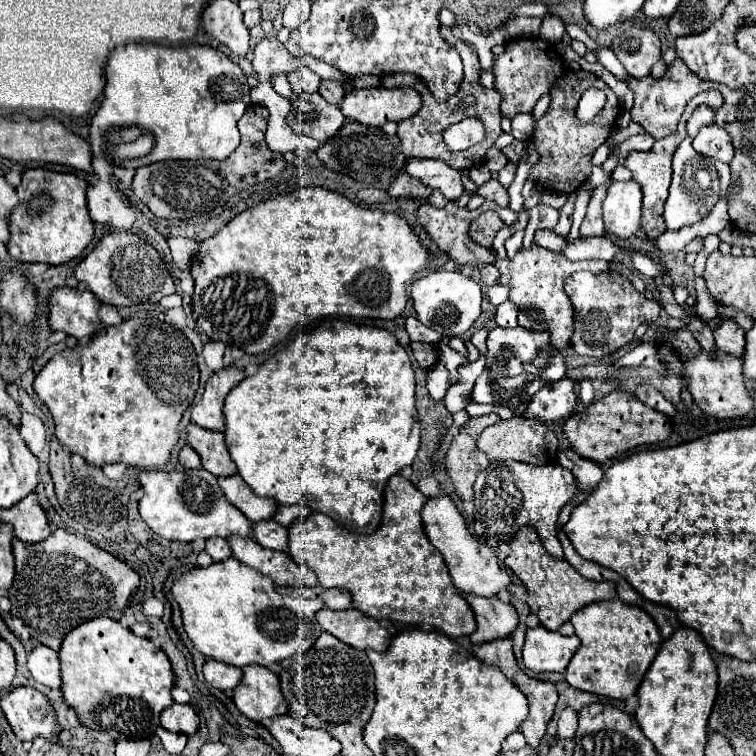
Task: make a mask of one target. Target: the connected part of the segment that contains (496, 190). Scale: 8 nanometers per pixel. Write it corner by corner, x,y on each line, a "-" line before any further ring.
490,179
490,182
482,184
482,186
478,188
478,194
484,196
486,200
496,202
502,207
506,207
509,204
508,190
496,179

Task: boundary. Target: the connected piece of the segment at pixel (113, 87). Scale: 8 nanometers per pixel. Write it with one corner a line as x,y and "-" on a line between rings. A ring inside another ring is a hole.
138,42
116,46
106,64
104,100
92,118
92,154
96,158
108,160
112,166
122,168
140,168
162,160
222,160
240,146
238,120
250,102
248,76
238,64
228,60
212,46
194,44
184,48
170,48
162,44
-
120,142
130,144
130,150
118,150

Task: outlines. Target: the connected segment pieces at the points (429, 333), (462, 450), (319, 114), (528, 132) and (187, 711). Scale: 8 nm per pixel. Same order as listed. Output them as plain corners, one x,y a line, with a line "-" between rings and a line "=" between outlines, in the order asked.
408,316
408,318
406,318
406,330
408,330
412,342
436,344
436,342
442,338
436,330
430,330
430,328
426,328
424,324
420,324
420,320
416,320
416,316
=
484,414
478,418
470,418
458,432
458,436
452,440
452,446
446,452
446,470
454,482
456,494
462,500
472,500
474,492
472,492
472,484
478,476
480,470
490,466
490,460
484,452
480,452
476,448
476,438
480,436
480,432
490,426
496,424
500,418
496,414
=
308,94
308,96
294,96
288,122
294,128
294,132
300,132
304,136
312,136
320,144
326,144
336,136
336,132
344,126
344,114
334,104
328,104
320,94
=
532,114
514,116
512,118
512,134
514,134
514,138
526,142
532,136
532,132
534,132
534,124
536,124
536,120
534,120
=
172,704
160,714
160,724
170,732
182,732
182,734
194,734
200,726
200,718
194,712
192,706
184,704

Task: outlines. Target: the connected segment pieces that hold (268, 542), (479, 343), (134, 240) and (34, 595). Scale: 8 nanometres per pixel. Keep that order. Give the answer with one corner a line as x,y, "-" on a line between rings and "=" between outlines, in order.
262,520
254,524
254,540
268,550
288,552
288,530
274,520
=
482,328
482,330
476,330
474,334
472,334
472,344
478,348
478,352
482,354
482,356
486,356
486,336
488,336
488,330
486,328
=
134,232
106,234
98,246
76,266
76,278
84,282
100,302
116,308
134,306
142,302
160,302
164,296
174,294
174,281
160,254
=
62,528
38,544
26,544
14,538
12,548
16,556
16,578
8,594
12,602
10,612
28,626
30,636
56,652
72,628
98,616
120,620
140,584
140,576
122,560

